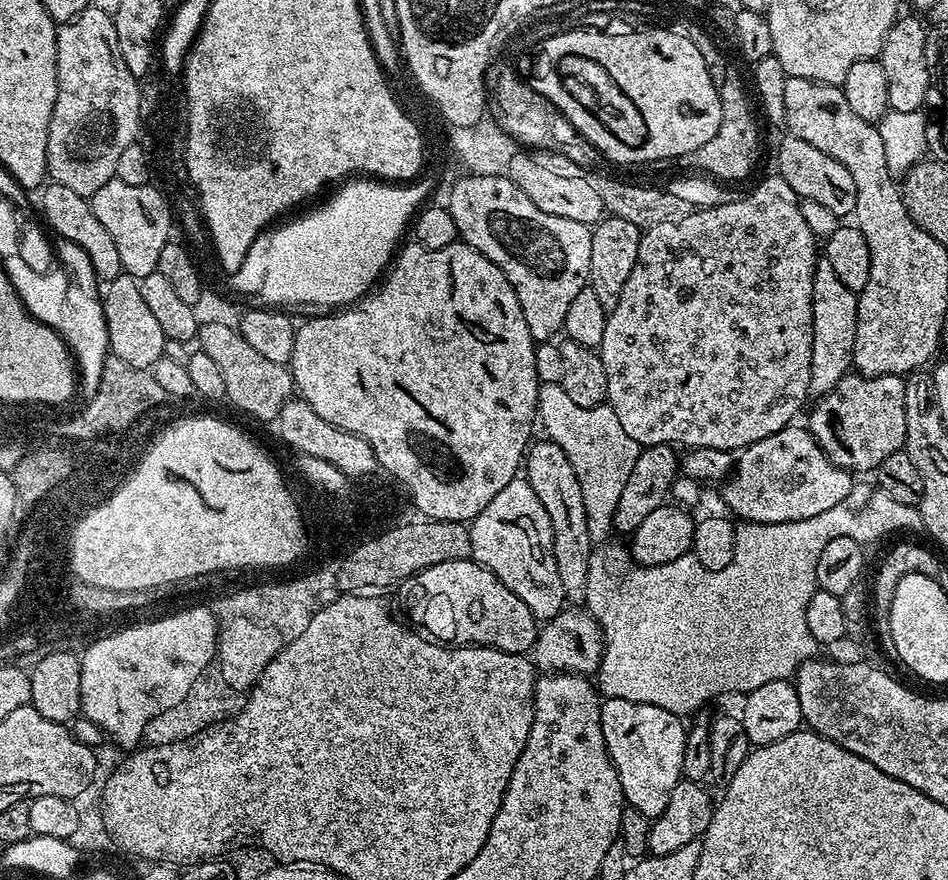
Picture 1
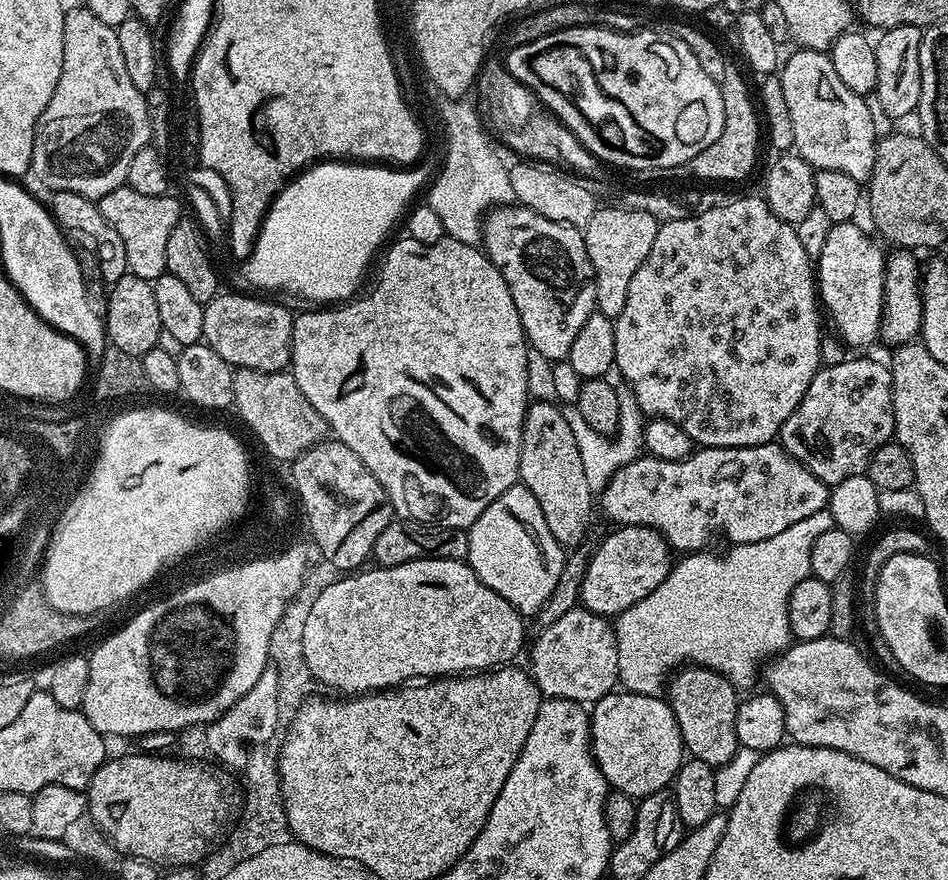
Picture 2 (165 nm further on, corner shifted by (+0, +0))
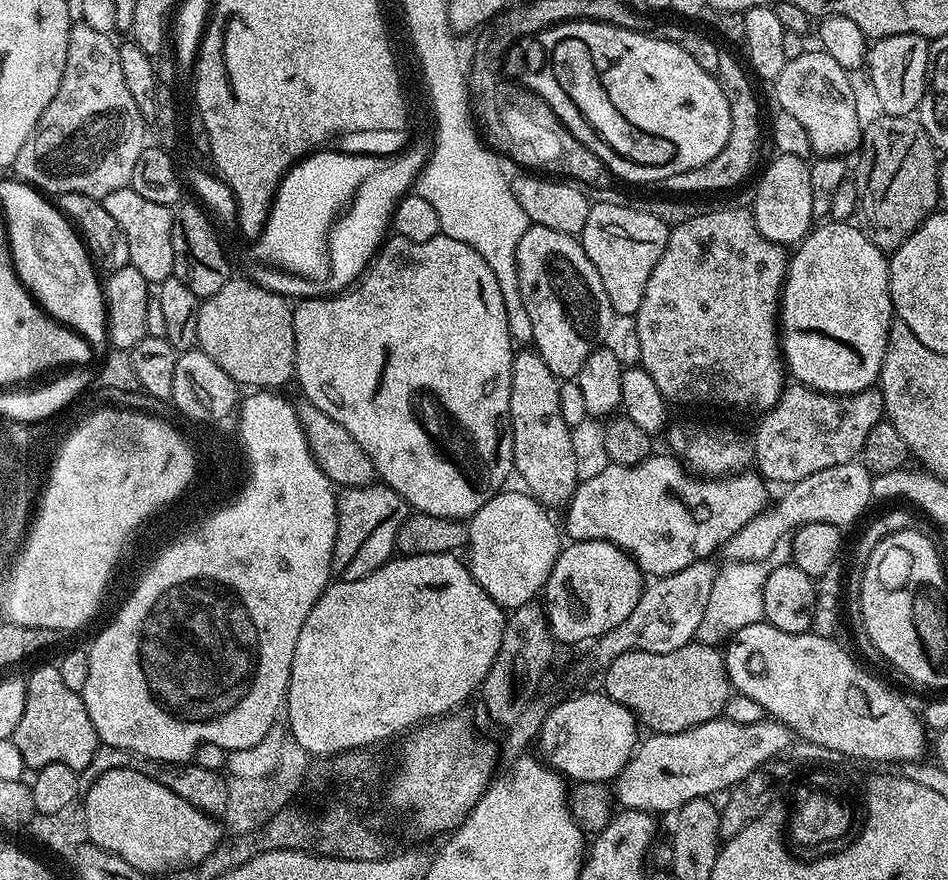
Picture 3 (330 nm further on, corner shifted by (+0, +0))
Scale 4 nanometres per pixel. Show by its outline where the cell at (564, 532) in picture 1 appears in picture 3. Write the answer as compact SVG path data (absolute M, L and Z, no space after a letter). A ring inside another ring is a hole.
M520 350L512 358L510 422L512 423L512 466L524 479L523 487L549 509L567 505L582 479L576 461L573 429L562 418L561 381L535 350Z

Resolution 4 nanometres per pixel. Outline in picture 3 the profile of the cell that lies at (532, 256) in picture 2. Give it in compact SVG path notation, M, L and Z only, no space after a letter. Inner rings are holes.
M537 224L522 234L516 265L522 302L526 302L530 323L534 325L534 350L561 381L573 379L590 353L601 347L612 332L614 313L602 287L602 278L598 278L594 262L586 258L586 250L577 237Z

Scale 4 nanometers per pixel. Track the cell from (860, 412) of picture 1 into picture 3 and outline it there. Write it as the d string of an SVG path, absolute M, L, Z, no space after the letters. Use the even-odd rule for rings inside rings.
M789 383L778 403L759 417L760 425L754 437L755 471L773 485L787 486L798 483L802 478L810 478L810 474L818 474L818 470L853 463L866 442L866 434L870 434L882 419L885 419L884 399L879 387L873 386L849 396L831 396L815 392L805 384Z

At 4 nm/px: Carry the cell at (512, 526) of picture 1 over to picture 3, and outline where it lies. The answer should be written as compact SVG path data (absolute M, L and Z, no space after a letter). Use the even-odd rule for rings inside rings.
M508 491L497 492L494 498L490 498L490 502L486 502L486 506L482 506L470 517L466 549L467 555L472 555L472 577L478 582L478 586L482 586L482 590L486 590L486 594L490 594L490 598L494 598L494 602L505 610L536 600L543 593L546 578L550 578L550 570L554 570L554 562L562 547L561 529L557 521L555 524L548 517L549 509L527 491Z

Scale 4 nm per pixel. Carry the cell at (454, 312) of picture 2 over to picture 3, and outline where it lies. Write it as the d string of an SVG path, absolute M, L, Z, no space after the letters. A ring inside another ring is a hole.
M443 234L430 238L430 242L410 242L406 238L393 235L391 238L385 239L380 251L376 253L372 263L368 265L364 275L360 277L355 286L339 294L328 294L323 298L299 301L292 309L292 321L294 322L294 338L296 339L294 380L295 383L300 383L300 388L304 391L303 399L307 403L318 406L318 410L322 410L322 414L330 414L330 418L334 418L334 422L338 422L338 426L346 426L346 430L352 435L354 442L358 442L358 446L362 446L362 450L366 450L370 462L374 462L377 477L387 487L395 490L400 498L405 500L416 512L434 514L451 520L464 520L473 516L482 506L486 506L486 502L490 502L490 498L494 498L497 492L505 487L504 479L508 475L511 477L514 472L512 466L512 423L510 422L510 382L512 381L514 341L506 326L506 306L502 302L498 278L494 278L493 272L490 271L490 266L486 266L486 262L482 262L482 254L470 250L470 246L466 246L466 242L458 242L454 238Z

